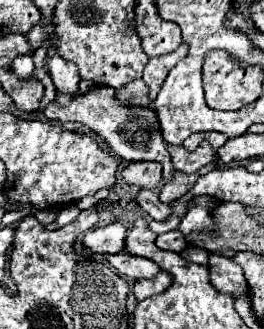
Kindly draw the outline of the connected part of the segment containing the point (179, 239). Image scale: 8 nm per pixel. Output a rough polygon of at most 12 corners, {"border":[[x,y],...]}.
{"border":[[181,230],[157,236],[161,250],[181,252],[187,248]]}

